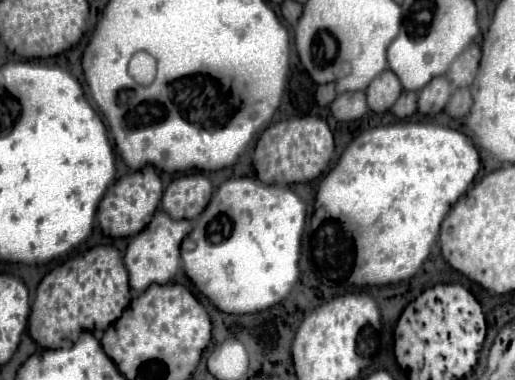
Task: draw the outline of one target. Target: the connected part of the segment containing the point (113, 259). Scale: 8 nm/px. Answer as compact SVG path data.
M111 245L95 246L52 269L37 286L31 306L29 334L43 348L61 348L73 330L105 330L131 300L129 278L121 254Z

